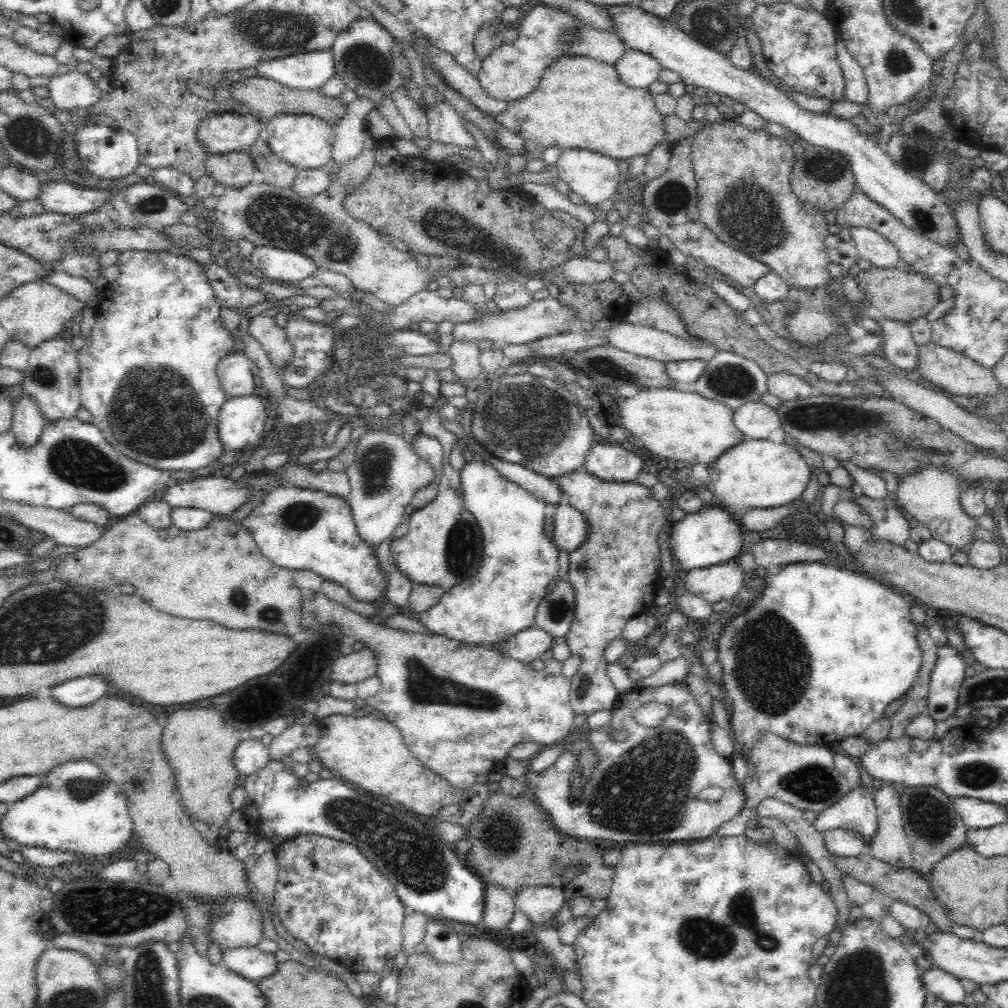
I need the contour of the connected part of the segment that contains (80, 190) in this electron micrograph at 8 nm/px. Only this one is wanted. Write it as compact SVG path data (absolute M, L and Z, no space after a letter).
M44 182L35 199L46 213L84 215L93 210L113 191L90 190L69 182Z

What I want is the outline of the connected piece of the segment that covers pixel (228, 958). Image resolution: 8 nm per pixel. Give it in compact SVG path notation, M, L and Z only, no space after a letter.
M256 946L226 947L221 950L221 963L232 972L258 984L270 976L278 963L274 954L266 953Z

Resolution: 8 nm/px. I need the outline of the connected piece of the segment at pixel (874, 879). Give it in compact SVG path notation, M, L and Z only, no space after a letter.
M867 852L852 858L835 856L834 854L832 859L835 860L835 866L841 870L841 874L846 873L848 875L852 875L852 877L856 877L856 879L872 885L872 887L877 891L882 890L895 900L902 900L910 906L919 908L922 912L925 912L929 917L929 920L936 925L938 932L942 932L944 934L953 932L952 920L948 918L942 904L935 899L934 893L930 890L930 887L927 886L927 882L916 871L898 871L898 869L894 869L894 867L890 867L890 865L882 863L880 860L876 860L873 856L867 854Z

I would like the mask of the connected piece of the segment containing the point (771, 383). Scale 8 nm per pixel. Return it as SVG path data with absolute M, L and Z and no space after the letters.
M778 371L766 374L768 394L784 400L801 400L809 398L815 394L814 389L801 378L794 376L792 373Z

